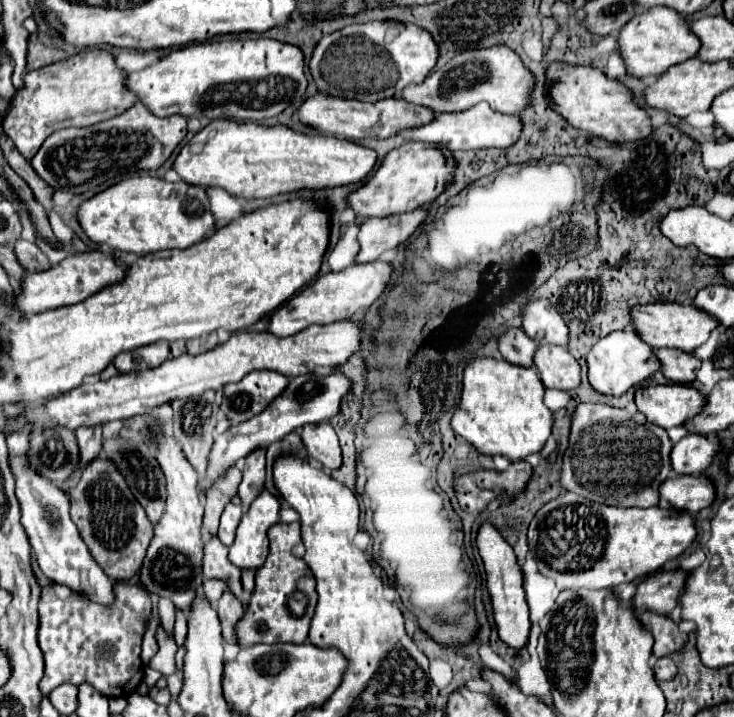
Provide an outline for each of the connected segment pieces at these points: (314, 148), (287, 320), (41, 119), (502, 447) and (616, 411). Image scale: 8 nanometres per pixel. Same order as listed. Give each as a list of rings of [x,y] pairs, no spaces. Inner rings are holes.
[[[228,118],[212,120],[206,128],[202,128],[188,144],[182,146],[180,154],[176,156],[172,168],[178,176],[190,186],[216,186],[226,190],[230,196],[236,198],[274,198],[278,194],[292,194],[298,190],[322,190],[322,188],[336,188],[362,182],[376,166],[376,152],[372,148],[340,140],[334,136],[322,134],[300,134],[284,124],[264,126],[256,122],[234,122]]]
[[[374,260],[368,264],[352,264],[340,272],[330,272],[324,276],[318,276],[314,284],[308,284],[298,296],[290,298],[284,306],[280,306],[270,320],[268,332],[274,336],[292,336],[310,324],[328,324],[328,322],[340,322],[352,318],[362,308],[372,306],[380,294],[386,290],[392,278],[392,264]]]
[[[84,48],[66,60],[26,72],[24,86],[16,90],[12,106],[2,120],[4,132],[12,138],[20,154],[26,160],[32,160],[50,132],[70,126],[92,126],[134,106],[138,96],[126,86],[126,76],[128,74],[116,64],[112,52],[106,48]]]
[[[474,358],[464,370],[460,406],[452,428],[480,454],[506,456],[512,462],[526,460],[544,448],[552,434],[552,412],[544,404],[544,384],[536,368],[514,366],[502,358]]]
[[[580,404],[572,420],[570,446],[566,448],[562,458],[564,464],[562,464],[560,482],[566,490],[608,506],[622,506],[622,508],[658,506],[658,488],[672,474],[670,450],[672,450],[672,440],[668,438],[668,432],[648,422],[644,414],[628,412],[608,404]]]

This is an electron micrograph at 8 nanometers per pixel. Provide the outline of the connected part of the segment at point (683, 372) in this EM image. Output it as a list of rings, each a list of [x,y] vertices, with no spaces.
[[[660,348],[656,350],[656,356],[662,364],[662,372],[666,378],[678,384],[690,384],[696,380],[696,372],[700,368],[700,360],[688,352],[682,350],[670,350],[670,348]]]

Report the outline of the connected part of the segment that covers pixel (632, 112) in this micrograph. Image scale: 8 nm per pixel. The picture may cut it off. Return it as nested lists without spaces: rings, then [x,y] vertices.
[[[550,64],[548,78],[550,104],[572,126],[588,130],[610,142],[636,142],[648,138],[654,132],[648,112],[636,104],[632,90],[626,88],[620,80],[608,78],[602,70],[594,66]]]

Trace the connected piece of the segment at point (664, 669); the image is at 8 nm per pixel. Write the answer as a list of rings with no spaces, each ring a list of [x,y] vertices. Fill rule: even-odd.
[[[662,656],[662,658],[656,658],[654,660],[654,674],[656,674],[656,680],[670,680],[674,678],[678,672],[676,664],[672,662],[670,656]]]

